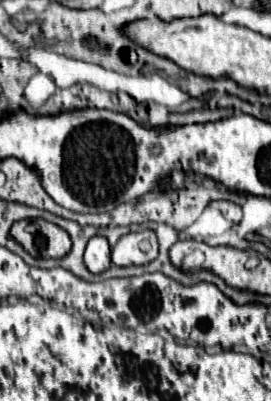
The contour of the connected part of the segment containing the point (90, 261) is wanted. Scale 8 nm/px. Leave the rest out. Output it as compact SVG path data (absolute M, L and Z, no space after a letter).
M94 236L90 238L84 254L84 262L90 272L98 274L104 272L110 266L110 244L104 236Z

